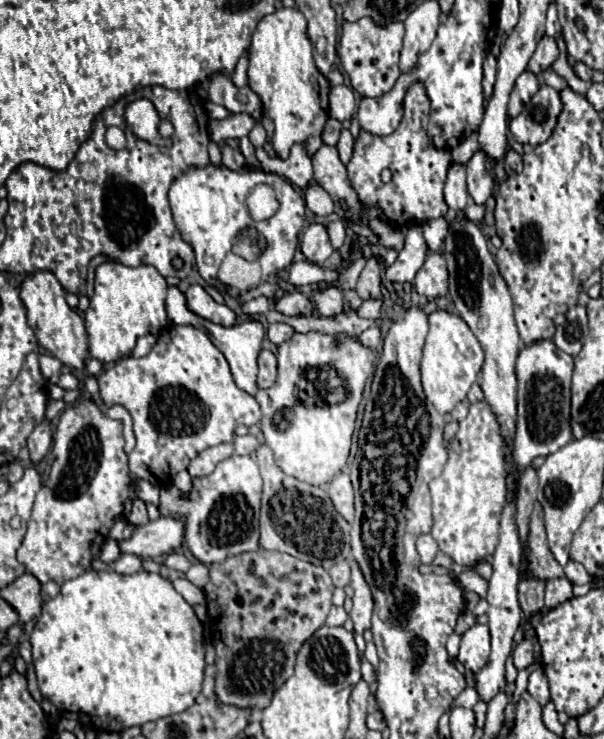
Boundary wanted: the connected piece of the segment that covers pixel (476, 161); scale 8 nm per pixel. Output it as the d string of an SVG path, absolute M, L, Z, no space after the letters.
M476 150L472 160L468 160L466 164L466 172L468 172L468 194L474 198L476 204L484 204L494 194L496 186L494 160L482 150Z

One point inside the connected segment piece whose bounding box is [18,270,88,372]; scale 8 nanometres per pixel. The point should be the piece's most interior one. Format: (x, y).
(59, 329)

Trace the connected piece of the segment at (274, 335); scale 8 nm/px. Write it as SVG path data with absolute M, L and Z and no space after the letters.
M270 324L268 330L266 330L270 342L274 344L282 344L284 340L290 340L292 334L294 334L294 328L288 326L288 324Z

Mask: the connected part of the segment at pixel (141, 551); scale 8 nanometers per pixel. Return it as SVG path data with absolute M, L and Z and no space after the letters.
M158 518L144 526L136 526L128 540L120 540L122 554L136 554L140 558L156 558L182 546L184 520Z

